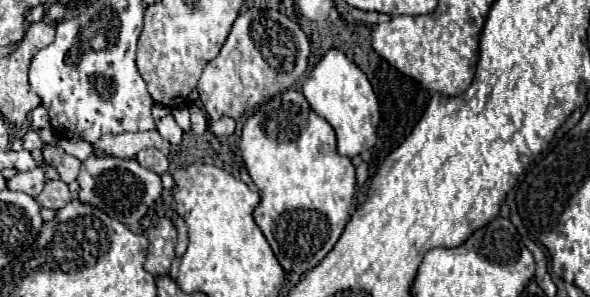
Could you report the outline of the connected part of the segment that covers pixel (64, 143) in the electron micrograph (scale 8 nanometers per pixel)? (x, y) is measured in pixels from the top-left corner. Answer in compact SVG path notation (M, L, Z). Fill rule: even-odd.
M61 139L59 141L59 145L69 153L69 155L73 155L73 157L77 157L77 159L85 159L85 157L89 157L89 155L97 155L95 151L93 151L93 145L89 145L87 141L81 141L81 139Z

